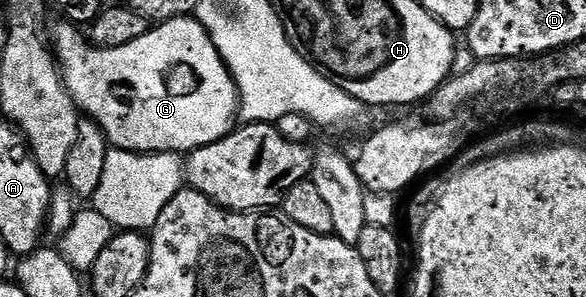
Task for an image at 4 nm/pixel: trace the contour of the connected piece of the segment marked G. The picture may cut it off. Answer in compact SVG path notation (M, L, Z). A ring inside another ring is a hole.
M197 18L167 19L165 23L151 26L150 30L144 33L144 37L136 37L136 41L128 41L128 45L116 45L115 47L95 47L83 32L82 35L78 32L81 30L75 24L69 21L61 22L52 27L52 50L58 60L62 80L65 81L68 93L74 98L74 104L77 105L79 112L83 116L97 121L102 127L102 132L106 134L106 138L115 148L139 153L189 153L198 147L212 145L235 130L234 119L239 118L238 87L235 85L234 78L226 67L222 55L218 52L218 46L212 42L210 34L202 28L202 24Z

